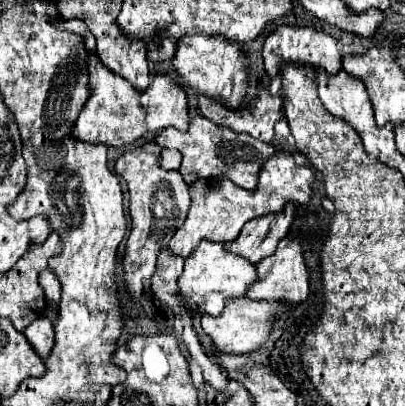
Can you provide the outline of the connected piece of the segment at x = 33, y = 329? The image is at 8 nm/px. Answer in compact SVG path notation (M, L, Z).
M36 318L30 326L26 326L24 336L28 338L28 342L34 346L34 350L46 358L52 344L54 344L54 330L52 330L52 322L48 318Z

